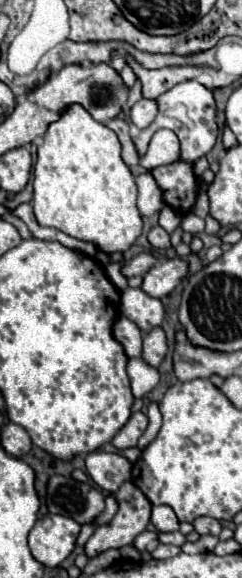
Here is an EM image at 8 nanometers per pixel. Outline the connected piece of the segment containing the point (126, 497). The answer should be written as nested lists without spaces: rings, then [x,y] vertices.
[[[125,482],[115,492],[115,500],[119,504],[119,510],[113,516],[113,520],[109,524],[99,526],[85,544],[85,554],[89,558],[109,548],[123,548],[131,544],[135,536],[143,532],[151,520],[153,504],[133,482]]]

